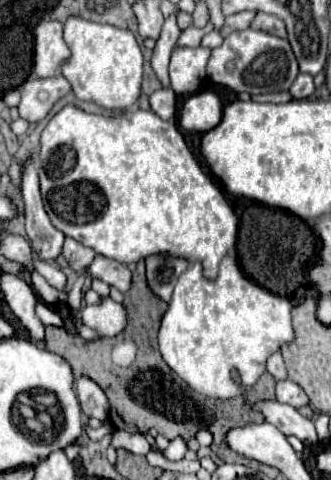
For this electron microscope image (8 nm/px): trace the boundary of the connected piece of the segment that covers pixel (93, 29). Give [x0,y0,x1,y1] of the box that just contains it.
[60,16,142,110]

